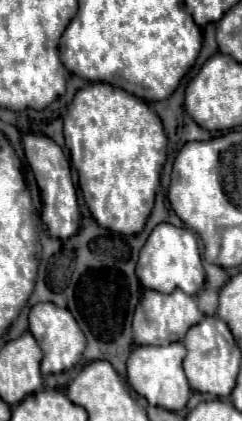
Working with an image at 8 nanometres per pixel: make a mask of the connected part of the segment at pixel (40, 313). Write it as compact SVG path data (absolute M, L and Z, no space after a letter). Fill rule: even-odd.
M39 302L29 312L29 330L35 336L37 344L43 350L43 362L41 372L43 374L55 374L69 370L77 364L85 350L85 334L81 332L77 320L73 320L73 314L67 308L59 308L53 302Z

